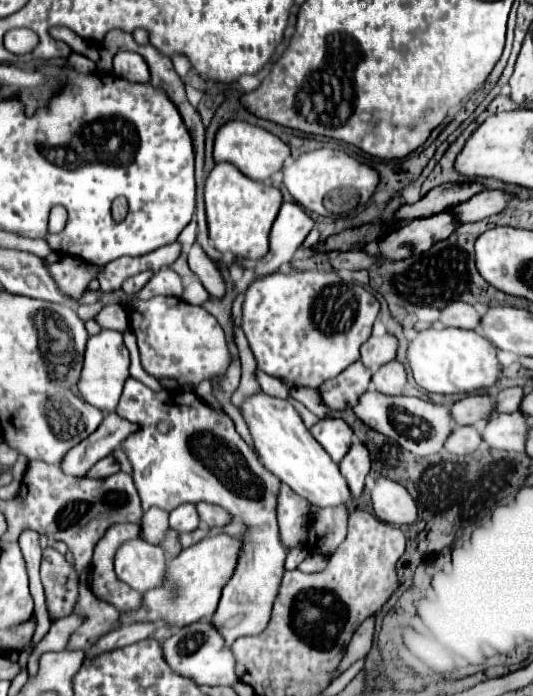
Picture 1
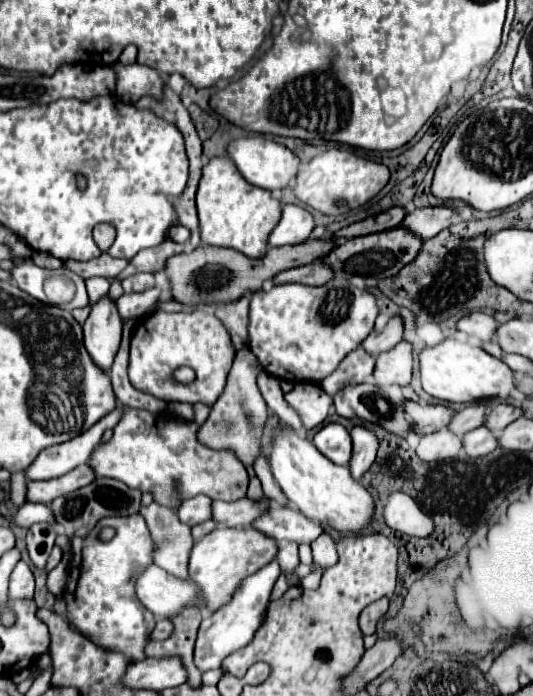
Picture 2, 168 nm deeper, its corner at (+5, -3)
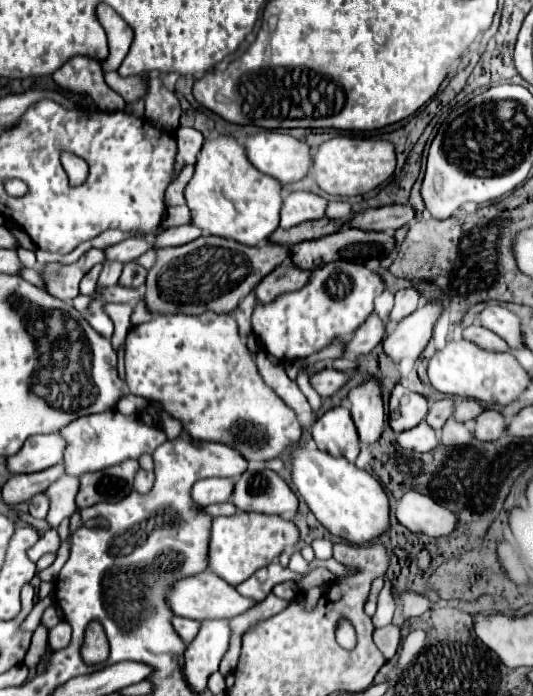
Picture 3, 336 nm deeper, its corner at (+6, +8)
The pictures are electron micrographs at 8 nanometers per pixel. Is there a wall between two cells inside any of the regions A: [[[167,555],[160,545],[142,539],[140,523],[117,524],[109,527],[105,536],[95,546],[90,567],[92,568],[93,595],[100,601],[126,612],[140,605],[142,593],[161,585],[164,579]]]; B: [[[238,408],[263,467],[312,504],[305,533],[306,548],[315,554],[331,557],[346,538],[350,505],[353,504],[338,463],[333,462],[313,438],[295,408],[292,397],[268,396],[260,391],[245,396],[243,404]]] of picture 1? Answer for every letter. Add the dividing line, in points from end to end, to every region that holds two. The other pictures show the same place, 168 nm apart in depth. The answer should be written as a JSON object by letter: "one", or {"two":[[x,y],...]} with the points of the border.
{"A":{"two":[[141,538],[124,540],[115,549],[113,556],[115,574],[141,593]]},"B":{"two":[[350,504],[343,502],[327,507],[312,507]]}}

